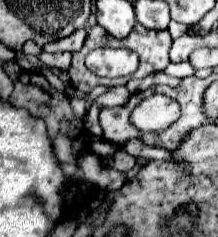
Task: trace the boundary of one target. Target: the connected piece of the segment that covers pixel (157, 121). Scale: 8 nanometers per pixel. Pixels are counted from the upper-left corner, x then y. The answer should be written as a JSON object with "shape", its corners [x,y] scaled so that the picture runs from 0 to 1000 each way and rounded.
{"shape":[[[771,401],[670,409],[596,485],[596,511],[642,553],[743,553],[826,494],[826,443]]]}

